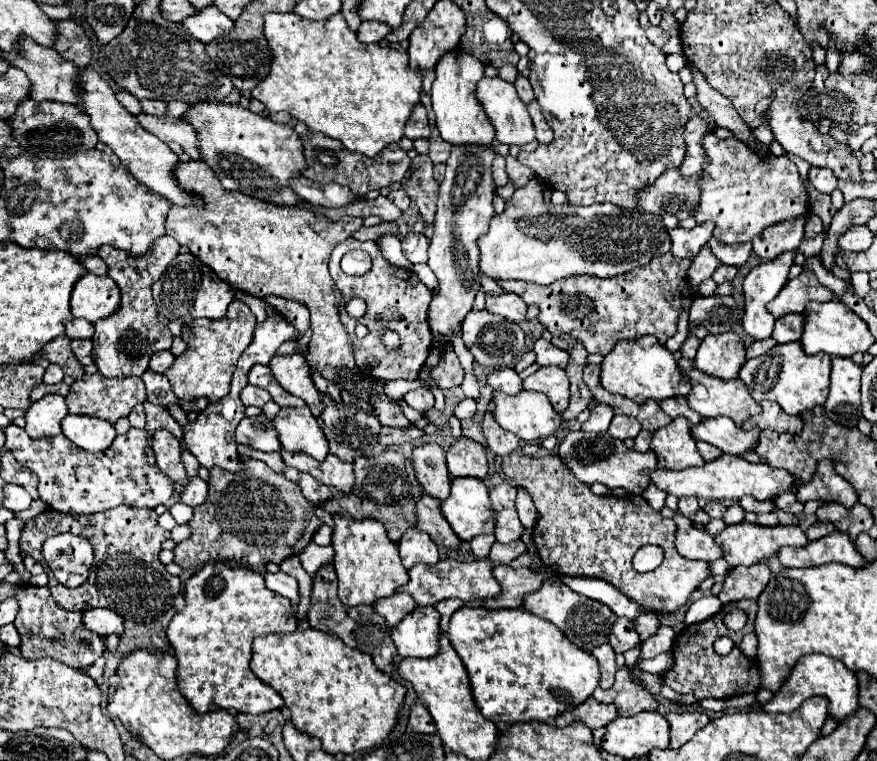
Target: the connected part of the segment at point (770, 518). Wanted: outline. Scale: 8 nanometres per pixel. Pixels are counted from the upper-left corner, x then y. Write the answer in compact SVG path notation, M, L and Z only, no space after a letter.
M774 512L768 514L746 514L744 518L750 524L758 524L758 526L778 526L778 516Z

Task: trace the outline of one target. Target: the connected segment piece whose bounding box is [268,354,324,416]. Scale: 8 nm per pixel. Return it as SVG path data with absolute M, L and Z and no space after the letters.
M288 354L288 356L274 356L270 360L270 370L274 378L280 382L284 390L302 398L314 416L322 412L322 400L310 376L310 366L302 354Z

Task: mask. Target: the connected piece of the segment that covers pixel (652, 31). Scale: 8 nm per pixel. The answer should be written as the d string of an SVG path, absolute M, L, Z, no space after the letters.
M642 12L640 14L640 26L646 30L646 36L650 38L650 42L654 44L654 46L658 46L658 48L662 48L664 44L666 44L666 40L668 40L668 34L660 28L660 26L652 26L650 22L648 22L648 16L646 16L646 12Z

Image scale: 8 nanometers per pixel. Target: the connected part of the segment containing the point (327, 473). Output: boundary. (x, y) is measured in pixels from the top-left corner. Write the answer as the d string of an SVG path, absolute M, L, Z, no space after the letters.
M282 448L282 460L288 466L294 466L300 472L312 474L316 480L328 486L336 486L344 494L348 494L354 486L354 472L352 464L340 460L334 454L328 454L324 462L316 462L314 458L308 458L308 454L290 454L290 450Z

